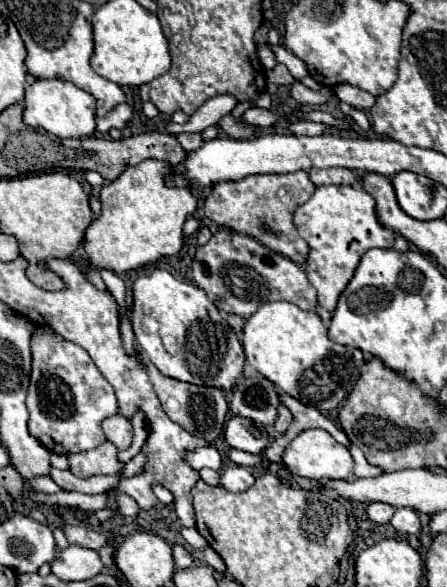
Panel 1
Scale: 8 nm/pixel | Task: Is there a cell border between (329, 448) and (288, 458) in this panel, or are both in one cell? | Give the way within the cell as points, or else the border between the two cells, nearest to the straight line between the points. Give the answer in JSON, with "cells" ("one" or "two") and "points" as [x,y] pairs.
{"cells":"one","points":[[309,453]]}

